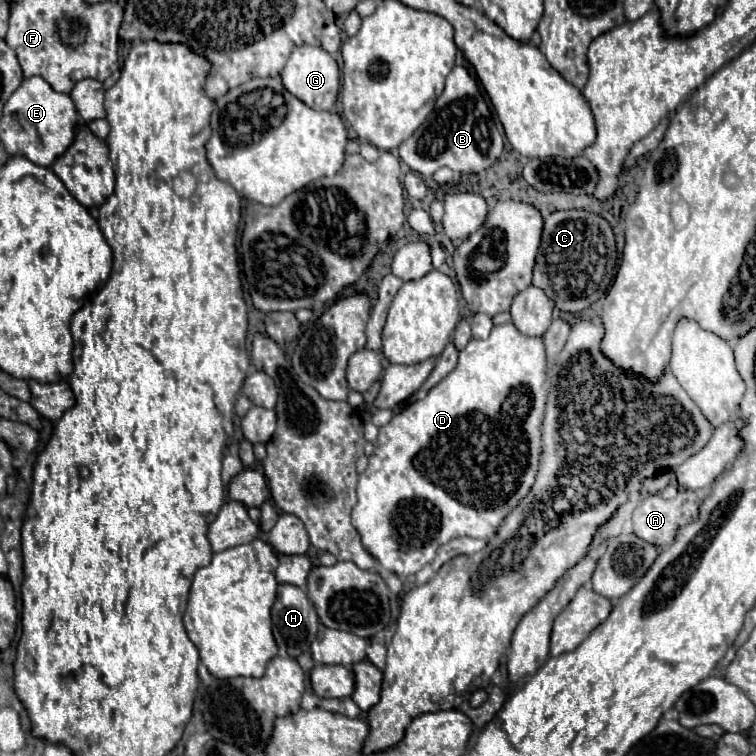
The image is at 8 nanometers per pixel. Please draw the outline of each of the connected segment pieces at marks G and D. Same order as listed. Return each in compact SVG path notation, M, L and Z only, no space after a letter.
M303 44L295 48L281 72L281 80L293 96L297 96L301 102L315 110L331 110L339 94L339 66L333 60L333 56L325 52L321 46Z
M513 322L493 326L491 336L485 340L471 340L465 350L459 352L457 368L443 378L437 386L429 390L429 394L423 400L413 402L403 412L395 414L389 424L379 428L379 438L375 442L375 452L369 456L367 470L359 476L357 484L357 506L351 512L351 522L355 530L361 536L363 546L369 550L369 554L389 572L395 572L397 576L413 576L417 574L425 564L429 564L437 552L439 546L447 544L453 538L469 536L469 538L481 538L489 540L495 536L499 524L503 518L519 504L519 500L531 490L539 462L541 462L541 422L545 414L545 402L549 392L549 376L547 376L547 356L545 356L545 344L543 338L537 336L525 336L517 332Z

